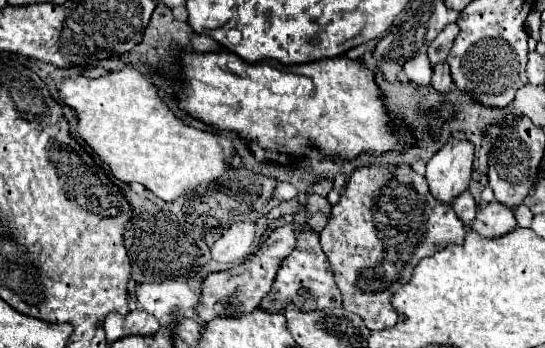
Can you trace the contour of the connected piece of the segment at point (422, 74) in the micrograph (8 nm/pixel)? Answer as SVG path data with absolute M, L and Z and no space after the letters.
M418 54L414 58L410 58L404 64L404 72L408 76L410 82L418 84L418 86L428 86L430 84L430 76L432 76L432 66L426 54Z

